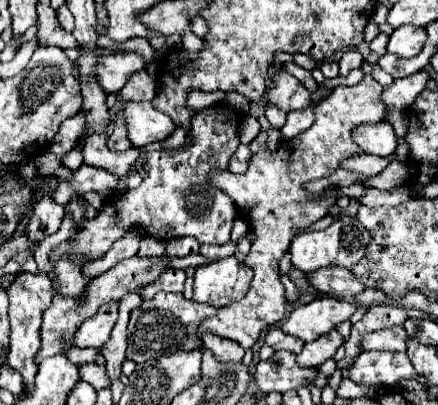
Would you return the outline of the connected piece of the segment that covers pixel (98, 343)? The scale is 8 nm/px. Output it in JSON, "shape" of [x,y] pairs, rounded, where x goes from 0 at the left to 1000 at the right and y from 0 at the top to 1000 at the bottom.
{"shape":[[[267,746],[235,751],[226,770],[203,785],[171,825],[171,854],[180,859],[231,859],[258,815],[258,800],[267,790]]]}

